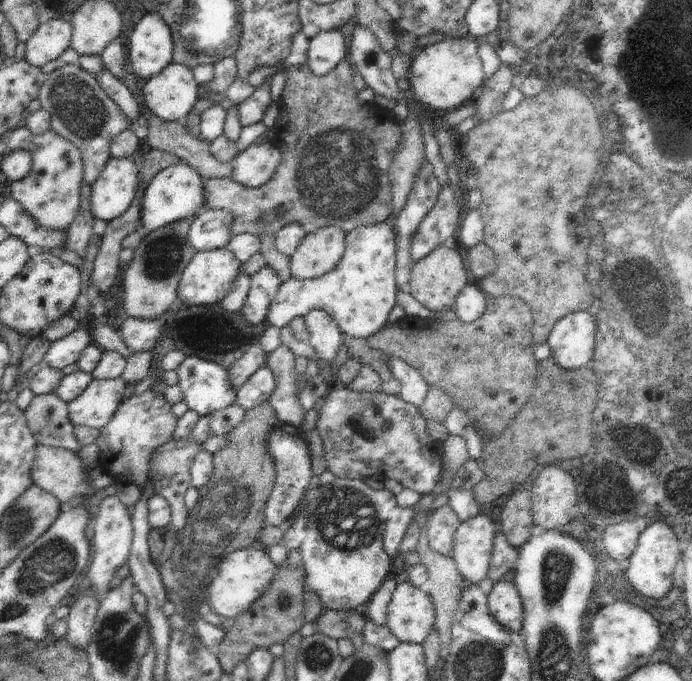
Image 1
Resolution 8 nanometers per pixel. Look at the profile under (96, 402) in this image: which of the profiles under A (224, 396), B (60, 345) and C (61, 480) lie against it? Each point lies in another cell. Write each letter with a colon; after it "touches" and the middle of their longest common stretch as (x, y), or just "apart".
A: apart
B: apart
C: apart

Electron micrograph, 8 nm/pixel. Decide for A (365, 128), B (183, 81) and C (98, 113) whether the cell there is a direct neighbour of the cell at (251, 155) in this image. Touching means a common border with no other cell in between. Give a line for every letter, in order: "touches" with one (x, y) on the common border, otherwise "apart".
A: touches (270, 178)
B: apart
C: apart

